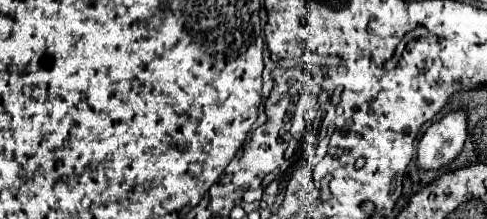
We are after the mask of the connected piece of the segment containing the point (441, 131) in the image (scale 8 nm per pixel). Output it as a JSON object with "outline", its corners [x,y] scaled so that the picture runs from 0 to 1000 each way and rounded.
{"outline":[[[938,498],[881,571],[856,680],[860,772],[873,781],[922,753],[951,680],[959,635],[959,562],[963,507]]]}

